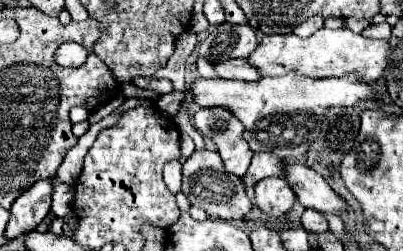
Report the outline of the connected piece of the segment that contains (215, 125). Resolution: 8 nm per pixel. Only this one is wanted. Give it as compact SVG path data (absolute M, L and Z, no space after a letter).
M200 108L194 114L194 126L216 142L226 172L242 178L252 158L252 152L242 138L242 124L224 108Z

